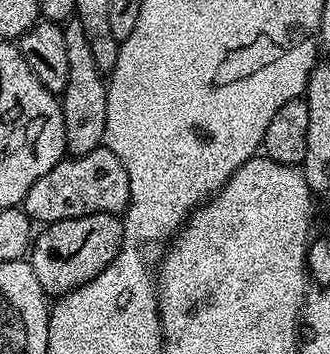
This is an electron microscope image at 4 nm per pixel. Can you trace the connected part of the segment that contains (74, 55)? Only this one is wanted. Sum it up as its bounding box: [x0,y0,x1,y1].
[59,16,107,158]

